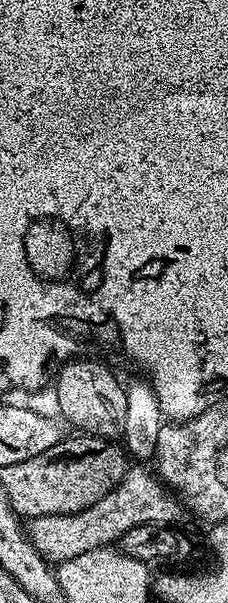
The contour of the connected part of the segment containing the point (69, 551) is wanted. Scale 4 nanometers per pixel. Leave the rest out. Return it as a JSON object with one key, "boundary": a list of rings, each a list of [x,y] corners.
{"boundary":[[[140,465],[133,466],[109,495],[90,505],[90,509],[79,511],[77,515],[47,515],[27,520],[27,537],[34,549],[48,563],[59,565],[88,551],[107,548],[119,541],[130,529],[143,523],[175,524],[175,519],[179,517],[180,511],[182,512],[181,504],[151,470],[148,472],[143,469],[145,468]]]}

